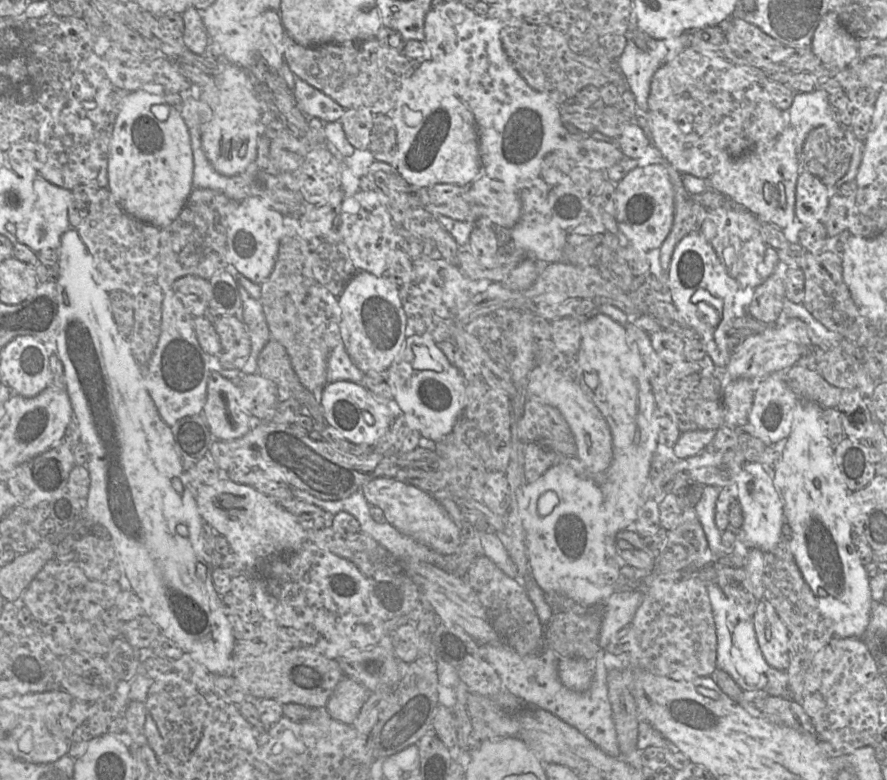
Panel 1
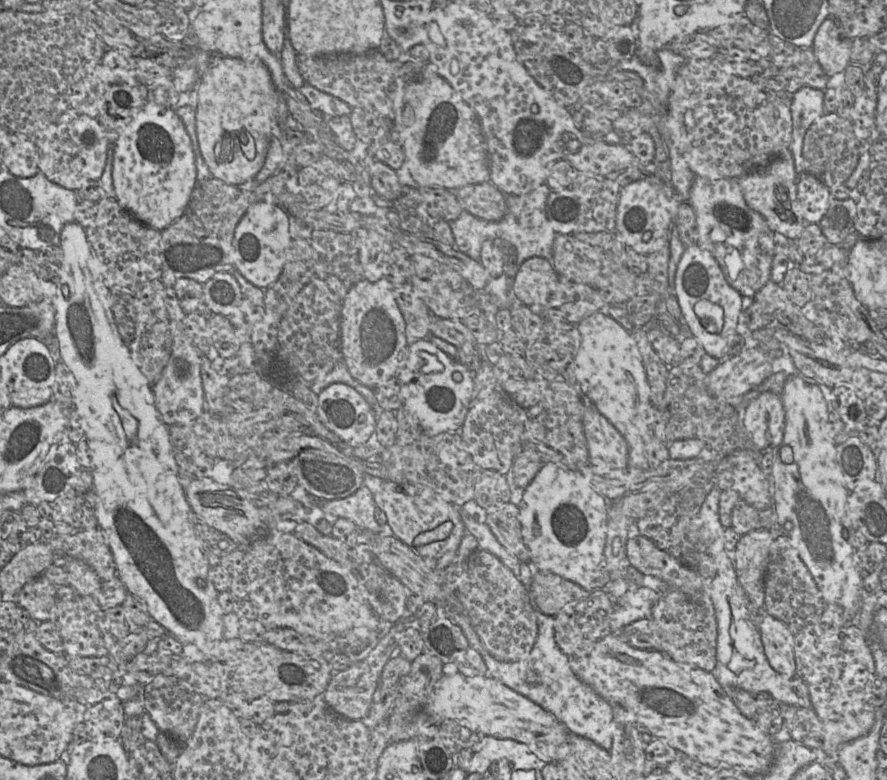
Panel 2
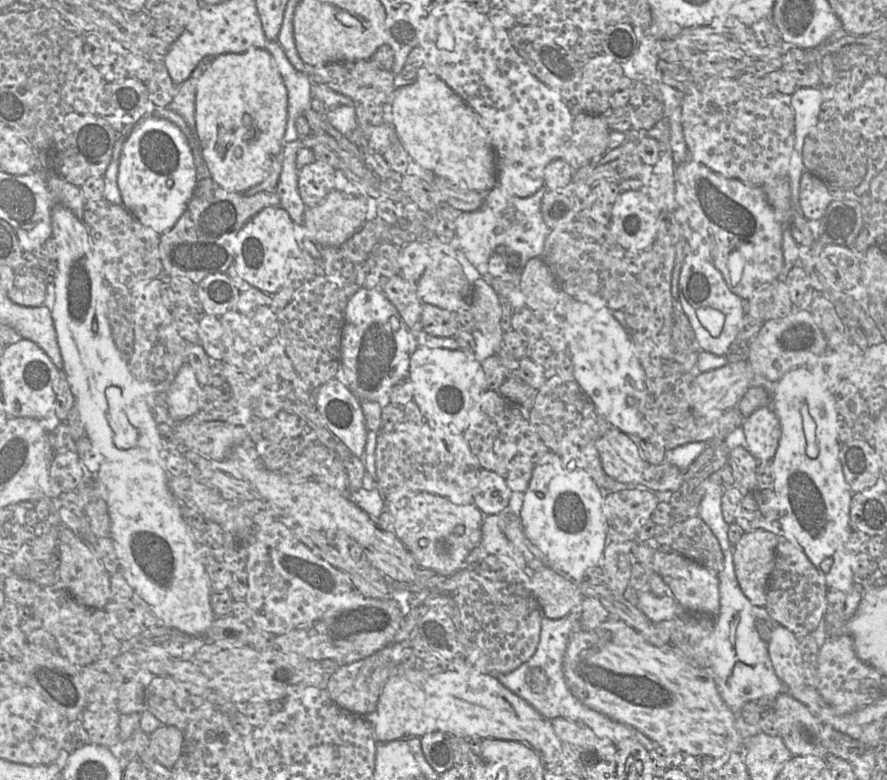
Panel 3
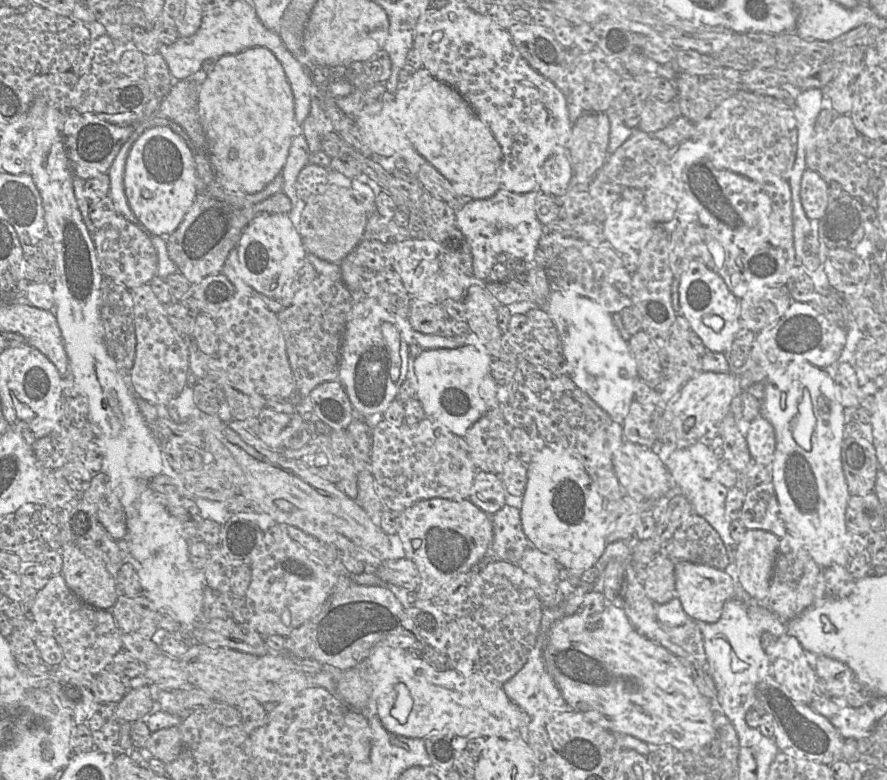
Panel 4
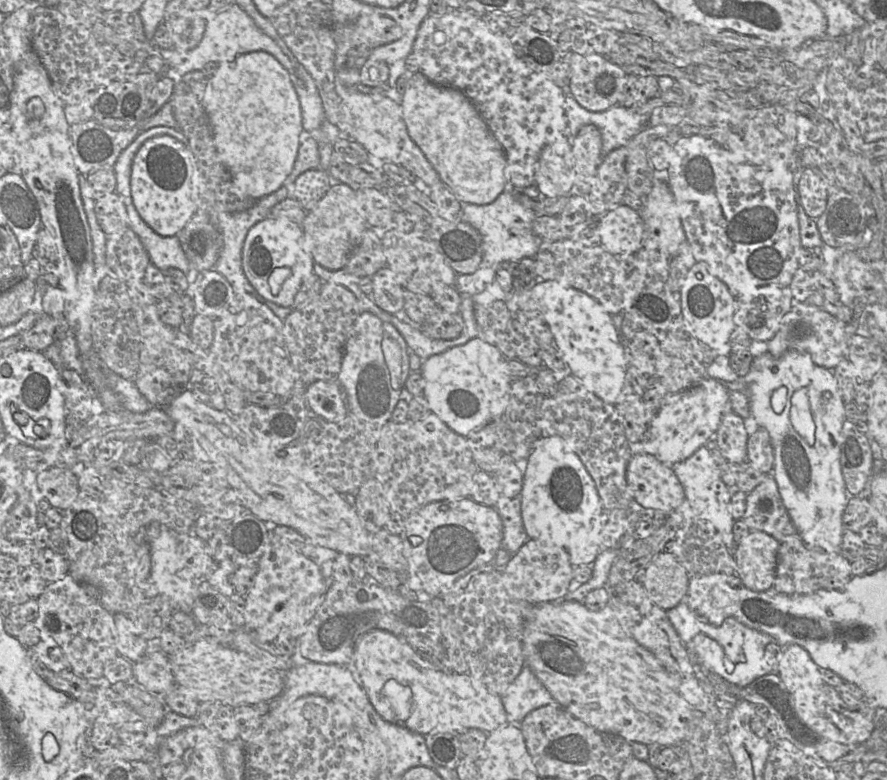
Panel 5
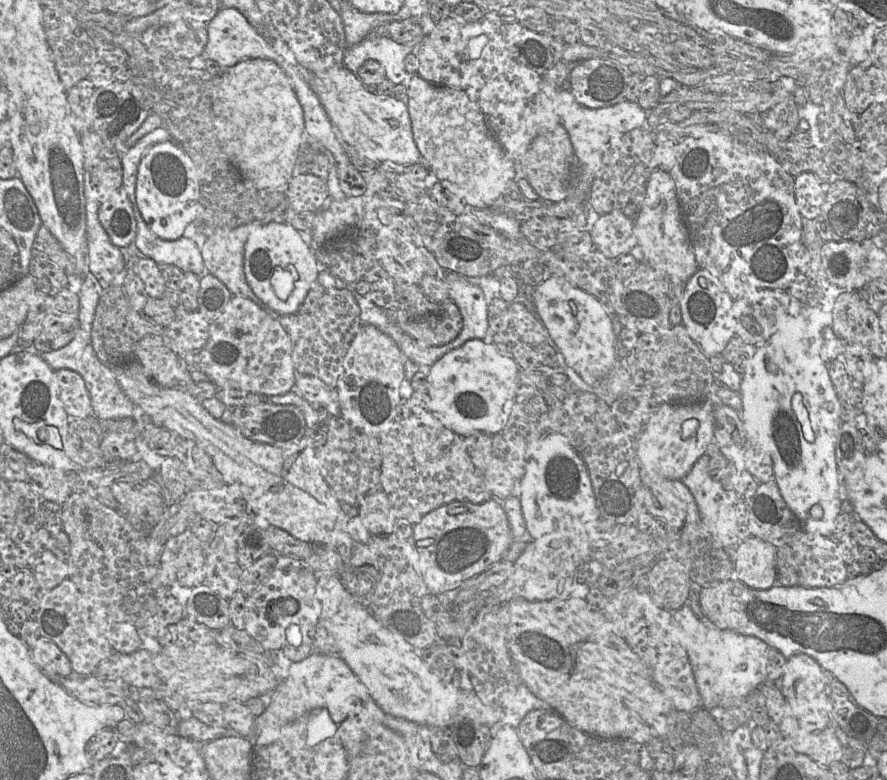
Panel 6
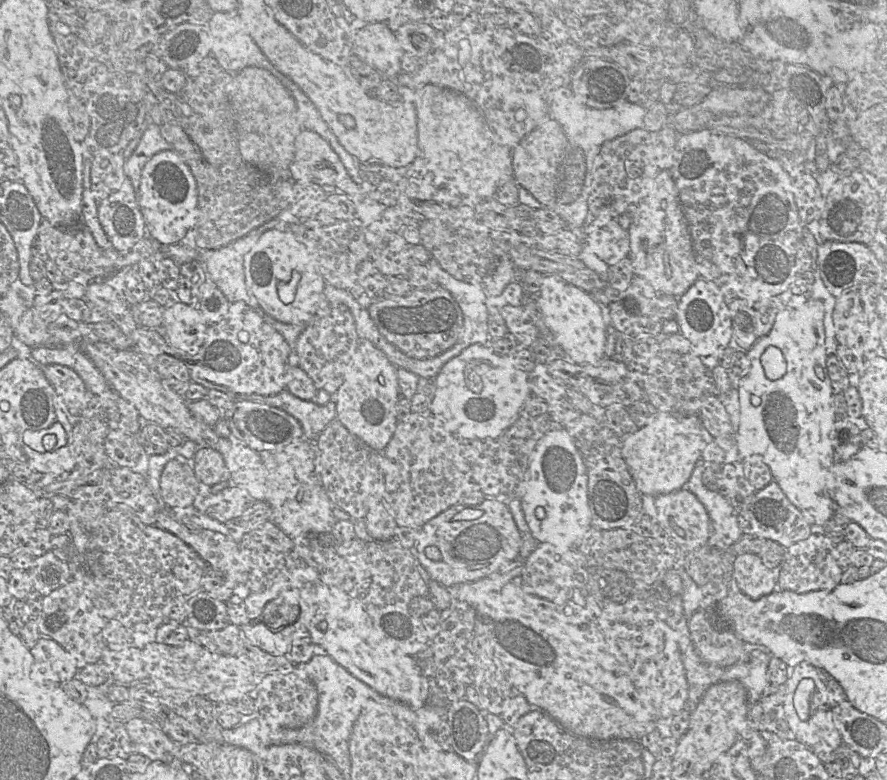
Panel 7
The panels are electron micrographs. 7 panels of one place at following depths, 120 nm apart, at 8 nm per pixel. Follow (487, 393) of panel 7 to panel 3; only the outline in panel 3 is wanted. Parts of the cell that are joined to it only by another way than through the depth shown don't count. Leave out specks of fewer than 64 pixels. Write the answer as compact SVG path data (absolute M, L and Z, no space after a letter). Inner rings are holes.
M418 347L410 356L407 379L413 386L412 401L441 439L454 439L463 432L468 414L487 391L481 362L463 350Z

